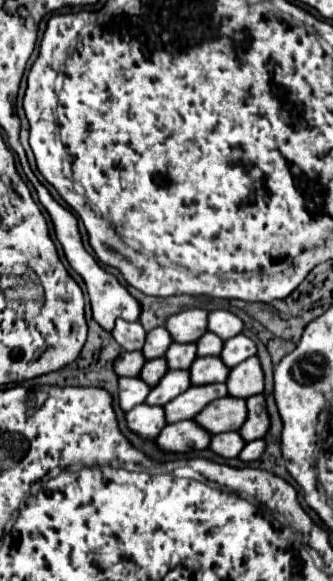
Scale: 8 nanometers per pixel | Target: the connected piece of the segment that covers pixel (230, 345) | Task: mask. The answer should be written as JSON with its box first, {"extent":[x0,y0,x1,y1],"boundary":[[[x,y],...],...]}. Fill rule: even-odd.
{"extent":[221,333,257,367],"boundary":[[[239,333],[239,335],[225,341],[223,351],[221,351],[221,359],[223,359],[223,363],[227,363],[227,367],[235,367],[255,353],[257,353],[257,347],[255,347],[253,339]]]}

